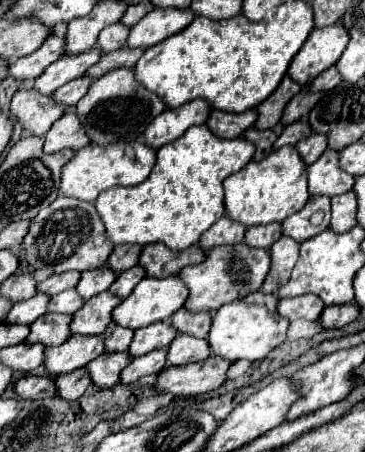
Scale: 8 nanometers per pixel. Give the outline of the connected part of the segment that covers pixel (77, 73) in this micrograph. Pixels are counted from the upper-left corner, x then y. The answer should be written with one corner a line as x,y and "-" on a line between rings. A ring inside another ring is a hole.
88,50
80,56
66,56
56,60
54,64
50,64
38,78
34,78
34,86
32,90
38,90
40,94
50,96
52,92
56,92
60,86
68,84
70,80
80,78
92,64
98,62
100,58
100,50

